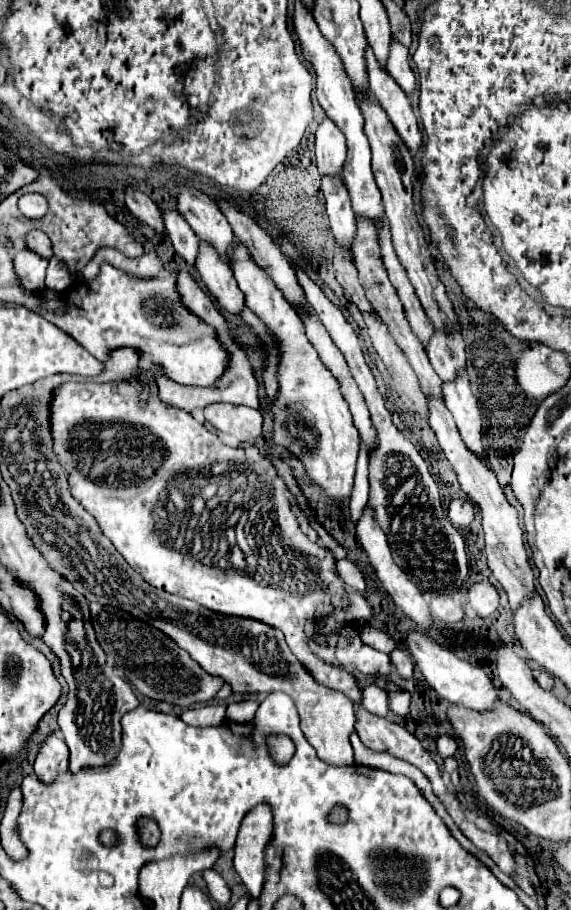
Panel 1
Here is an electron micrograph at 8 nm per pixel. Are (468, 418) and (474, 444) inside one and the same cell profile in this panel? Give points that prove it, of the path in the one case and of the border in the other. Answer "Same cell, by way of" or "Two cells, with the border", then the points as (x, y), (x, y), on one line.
Same cell, by way of (473, 431)

